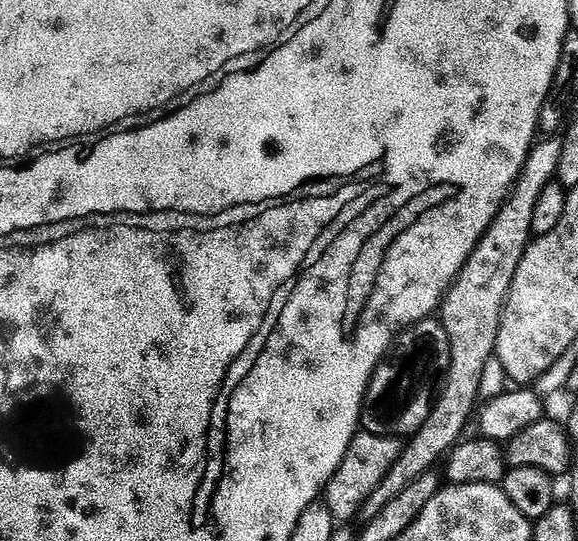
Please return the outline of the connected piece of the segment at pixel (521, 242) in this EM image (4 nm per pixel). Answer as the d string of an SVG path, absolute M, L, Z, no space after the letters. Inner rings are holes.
M539 140L531 148L522 168L522 174L515 181L510 196L502 204L502 210L494 217L494 222L490 224L488 231L482 236L480 243L474 248L472 255L466 261L465 267L458 272L458 278L455 279L454 284L450 286L450 290L446 292L445 297L442 299L440 327L448 335L448 345L450 347L450 365L444 374L446 382L442 385L442 394L437 394L434 408L431 409L428 419L424 422L424 427L420 427L420 431L416 431L414 436L405 442L404 448L399 452L396 463L388 471L388 475L372 491L370 498L363 503L361 512L363 518L369 519L380 515L380 511L384 511L384 507L388 507L388 503L392 503L392 499L396 499L400 495L400 491L404 491L404 487L416 483L416 479L420 479L426 473L431 472L435 468L434 464L438 460L441 462L463 440L464 434L462 432L465 431L470 416L473 415L474 417L476 410L479 408L478 392L482 389L482 380L486 377L486 368L489 367L490 361L492 365L492 358L495 356L494 348L500 331L502 308L506 306L506 296L510 290L512 279L516 275L516 267L520 267L520 259L524 259L524 251L530 246L532 240L532 217L536 203L542 189L555 180L558 171L561 140L541 141Z

